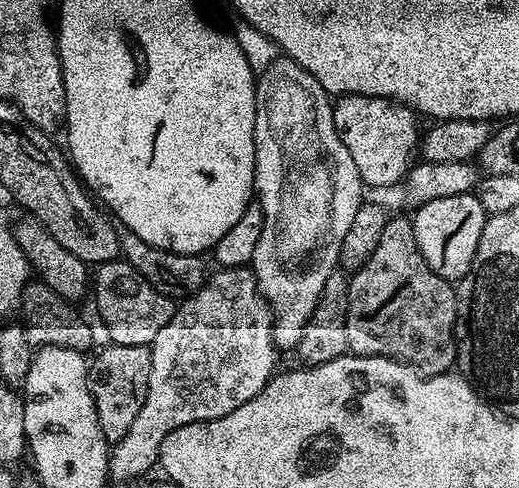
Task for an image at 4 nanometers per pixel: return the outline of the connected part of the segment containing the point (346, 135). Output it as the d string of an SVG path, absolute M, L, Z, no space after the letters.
M341 94L335 99L332 107L334 112L334 128L346 144L346 152L354 159L354 168L358 168L358 176L365 187L384 190L387 186L399 187L414 165L418 154L418 143L421 131L416 131L417 115L411 108L397 104L391 98L371 98L365 94Z

